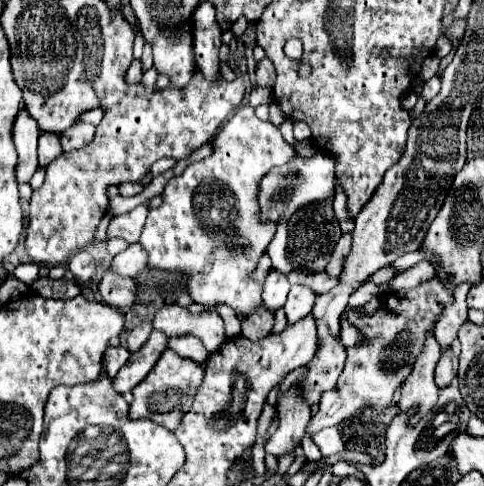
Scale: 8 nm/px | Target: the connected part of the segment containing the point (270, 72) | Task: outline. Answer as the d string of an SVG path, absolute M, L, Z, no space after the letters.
M268 58L258 62L258 66L256 66L256 80L258 80L258 86L262 86L262 88L272 88L272 84L276 82L274 64Z

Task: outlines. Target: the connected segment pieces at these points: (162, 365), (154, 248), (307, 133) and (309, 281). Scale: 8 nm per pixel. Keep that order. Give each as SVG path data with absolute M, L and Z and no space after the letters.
M166 348L166 352L162 352L160 360L156 362L156 366L148 372L148 376L132 390L134 400L130 404L128 416L132 420L138 420L138 418L152 420L174 432L180 426L184 412L192 408L192 400L200 390L202 380L204 380L202 364L192 364L192 360L184 360L182 356L176 356L176 352Z
M240 106L240 108L236 110L236 114L224 124L224 128L216 134L216 138L214 138L212 144L214 144L214 154L212 154L210 158L204 158L202 162L190 164L190 166L184 170L182 176L178 176L178 178L174 178L174 180L170 180L170 182L166 184L162 206L150 208L150 212L148 212L148 220L146 220L146 226L144 226L144 230L142 230L140 244L142 244L142 246L148 250L148 254L150 254L148 266L150 266L152 270L164 270L164 272L170 272L170 274L178 272L178 274L184 274L186 278L190 278L190 280L188 280L188 294L190 294L190 298L192 298L196 304L202 304L202 306L208 306L208 308L216 308L216 306L220 306L220 304L226 304L226 306L230 306L230 308L236 310L236 312L248 314L248 312L256 312L256 308L264 308L264 302L260 300L262 284L258 284L258 282L252 278L252 274L254 274L254 270L256 270L256 264L258 264L260 256L266 252L270 240L274 238L276 226L278 226L278 224L272 224L270 220L260 220L260 204L256 204L256 196L260 194L260 180L262 180L272 168L280 166L280 164L286 164L290 158L294 158L296 152L294 152L294 148L292 148L290 144L286 144L286 140L282 138L278 126L274 126L272 122L262 122L262 120L256 118L252 106Z
M302 121L293 122L293 134L298 142L309 140L312 137L310 127Z
M318 272L313 276L298 275L296 273L288 274L289 282L293 284L304 284L310 287L317 294L327 293L337 286L337 276L327 274L327 272Z

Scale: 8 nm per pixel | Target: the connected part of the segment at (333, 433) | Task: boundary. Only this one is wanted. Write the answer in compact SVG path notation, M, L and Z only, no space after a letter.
M336 426L324 428L324 430L316 432L316 434L312 436L312 440L314 440L314 444L320 448L322 458L328 458L330 454L336 454L336 452L340 452L340 450L344 448L344 446L342 446L342 440L340 440L340 432L338 432Z

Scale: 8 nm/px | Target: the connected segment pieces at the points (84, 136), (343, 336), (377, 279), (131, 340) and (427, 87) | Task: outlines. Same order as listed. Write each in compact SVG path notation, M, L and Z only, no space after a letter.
M76 122L74 126L70 126L66 132L60 134L60 142L62 142L62 150L70 152L76 148L82 148L84 144L88 144L94 138L94 126L86 124L86 122Z
M344 316L344 320L342 320L342 328L340 328L340 340L342 344L346 347L352 347L358 340L360 340L360 332L352 326L352 324L348 324L348 320L346 320L346 316Z
M388 265L368 277L363 284L368 283L370 281L370 283L374 283L380 286L382 284L388 283L394 276L394 269L390 265Z
M142 322L142 324L138 324L138 326L130 332L130 336L128 336L128 340L126 340L128 350L130 350L130 352L136 352L136 350L148 340L150 332L152 332L152 324L150 324L150 322Z
M432 77L430 80L426 81L423 85L424 92L422 92L422 98L424 98L424 102L430 102L436 94L438 94L438 90L441 88L441 80L439 77Z

